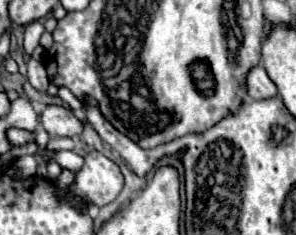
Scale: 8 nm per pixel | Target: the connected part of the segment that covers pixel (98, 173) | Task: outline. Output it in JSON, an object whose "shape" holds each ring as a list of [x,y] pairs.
{"shape":[[[92,150],[84,158],[84,166],[76,176],[72,194],[80,194],[88,204],[104,206],[120,194],[122,184],[124,178],[118,166],[104,154]]]}

